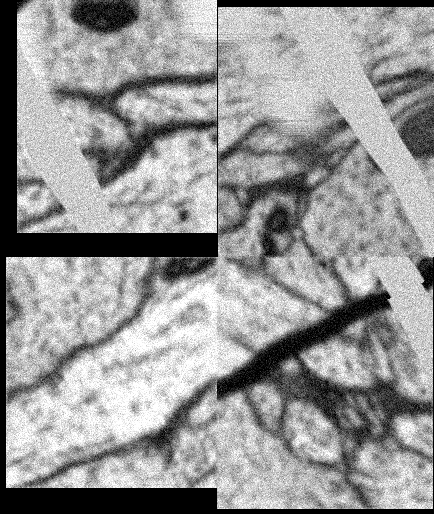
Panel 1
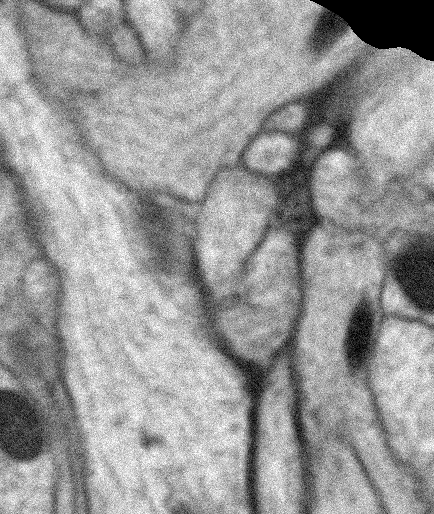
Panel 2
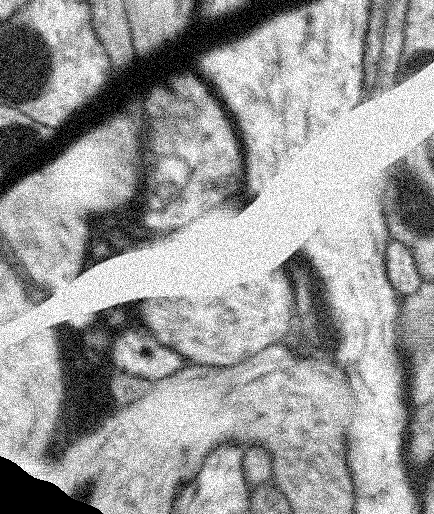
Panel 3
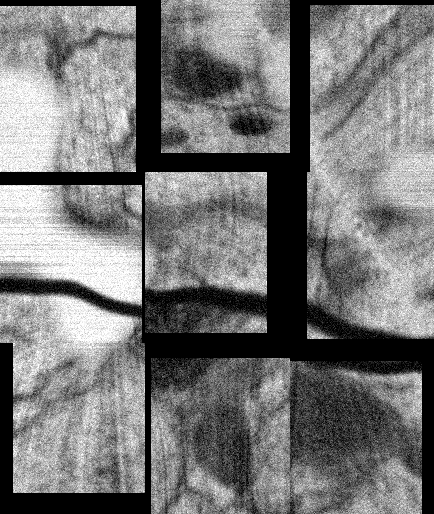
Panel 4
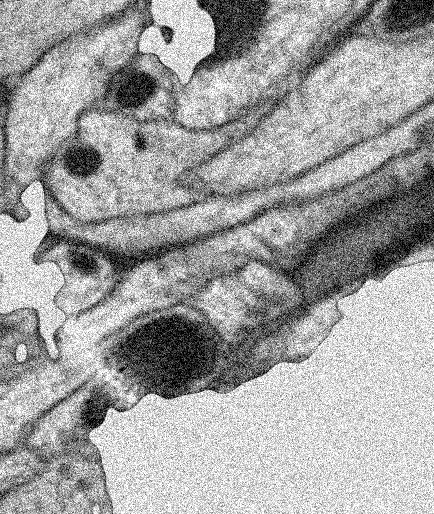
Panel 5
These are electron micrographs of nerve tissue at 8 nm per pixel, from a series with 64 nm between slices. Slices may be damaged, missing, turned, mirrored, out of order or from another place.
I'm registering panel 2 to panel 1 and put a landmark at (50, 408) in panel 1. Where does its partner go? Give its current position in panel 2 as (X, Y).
(17, 71)

